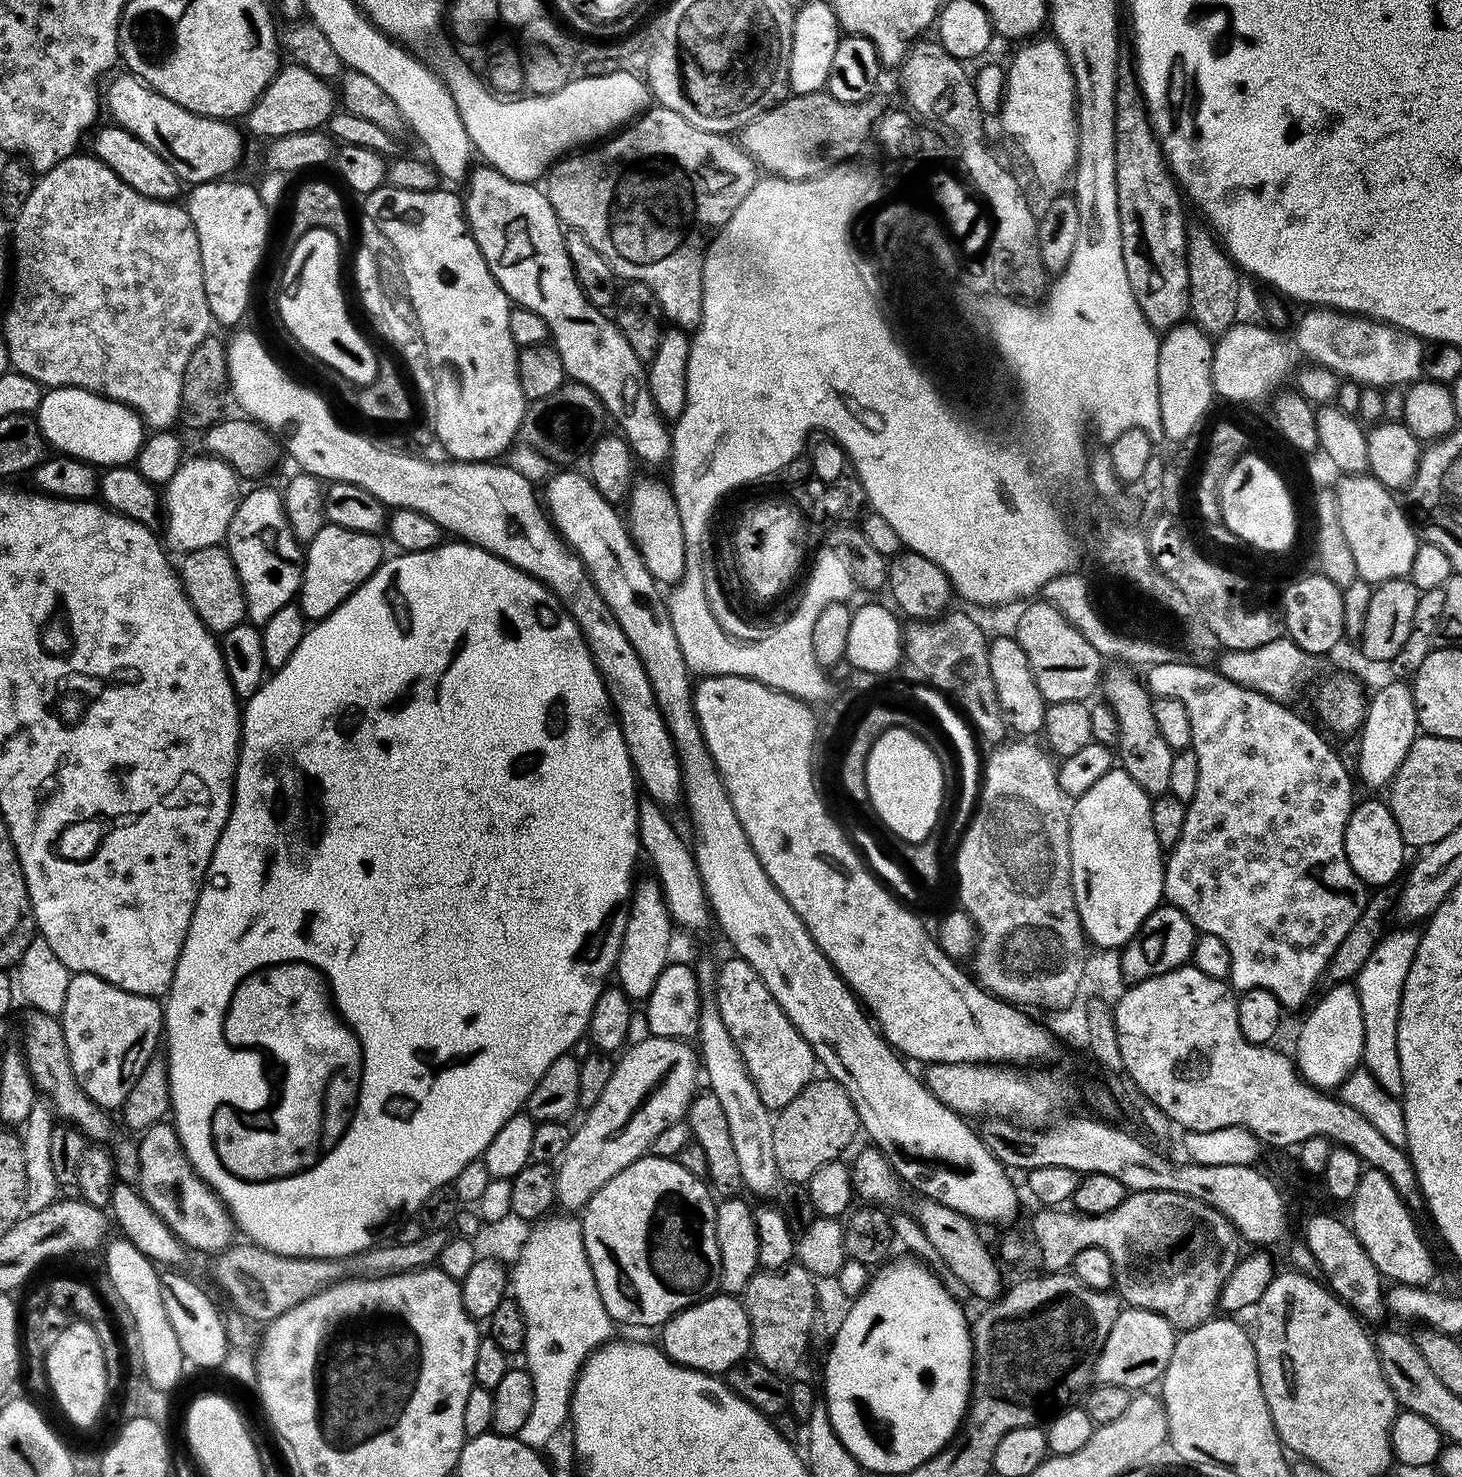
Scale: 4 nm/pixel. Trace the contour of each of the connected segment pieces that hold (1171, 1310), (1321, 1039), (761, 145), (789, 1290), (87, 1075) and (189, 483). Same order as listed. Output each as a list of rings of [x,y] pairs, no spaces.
[[[1128,1192],[1123,1202],[1114,1206],[1114,1210],[1097,1216],[1086,1216],[1084,1213],[1075,1210],[1069,1210],[1069,1212],[1064,1212],[1068,1210],[1040,1211],[1044,1212],[1038,1213],[1032,1220],[1032,1240],[1036,1243],[1036,1252],[1040,1255],[1040,1264],[1044,1267],[1041,1269],[1045,1273],[1051,1274],[1071,1269],[1073,1258],[1082,1250],[1090,1250],[1091,1248],[1106,1250],[1106,1254],[1110,1254],[1110,1262],[1114,1262],[1114,1274],[1116,1275],[1114,1288],[1121,1301],[1129,1308],[1145,1308],[1162,1314],[1166,1318],[1166,1322],[1170,1322],[1172,1327],[1177,1330],[1197,1328],[1199,1324],[1204,1324],[1207,1320],[1213,1319],[1220,1302],[1222,1286],[1226,1282],[1226,1278],[1230,1278],[1230,1270],[1236,1267],[1242,1256],[1242,1251],[1240,1252],[1241,1241],[1238,1239],[1236,1228],[1221,1212],[1214,1210],[1209,1204],[1202,1203],[1201,1200],[1195,1200],[1177,1192]]]
[[[1355,983],[1334,984],[1329,992],[1307,1009],[1308,1017],[1296,1036],[1294,1063],[1299,1075],[1317,1090],[1336,1090],[1344,1080],[1361,1067],[1364,1055],[1362,1008],[1358,1002]]]
[[[828,91],[815,92],[798,96],[789,95],[781,104],[775,104],[758,118],[754,118],[746,127],[739,129],[738,143],[750,159],[756,161],[765,173],[782,180],[811,180],[820,176],[829,168],[835,168],[841,162],[851,161],[852,156],[860,152],[860,147],[873,135],[877,120],[882,115],[882,109],[872,104],[871,99],[863,100],[861,104],[838,102]]]
[[[798,1262],[777,1272],[758,1270],[742,1294],[742,1303],[750,1322],[751,1355],[771,1372],[794,1371],[810,1352],[811,1322],[816,1308],[813,1276]]]
[[[77,972],[69,978],[65,1005],[58,1015],[65,1034],[69,1064],[76,1083],[100,1108],[119,1109],[130,1086],[157,1051],[166,1012],[155,996],[143,996],[122,990],[89,972]]]
[[[199,455],[193,460],[192,457],[185,459],[178,466],[178,474],[174,474],[174,478],[170,478],[170,482],[162,488],[163,539],[173,553],[187,554],[223,545],[228,535],[230,518],[234,518],[234,510],[240,503],[241,477],[219,456]]]

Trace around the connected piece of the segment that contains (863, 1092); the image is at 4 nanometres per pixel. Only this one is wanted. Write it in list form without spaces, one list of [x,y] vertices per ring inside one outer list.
[[[560,470],[557,476],[552,476],[548,480],[548,485],[542,488],[542,503],[548,513],[549,521],[554,525],[557,532],[560,533],[560,537],[564,539],[572,551],[580,555],[580,560],[586,566],[586,570],[590,574],[590,578],[594,582],[594,586],[598,586],[598,594],[602,594],[602,602],[606,602],[606,606],[610,606],[610,610],[614,613],[614,618],[618,618],[618,626],[622,626],[623,632],[626,633],[626,638],[630,638],[630,646],[634,646],[634,651],[638,653],[638,658],[642,658],[642,666],[646,666],[646,678],[650,678],[650,686],[654,686],[654,696],[658,702],[658,706],[662,710],[662,718],[666,722],[666,726],[670,730],[672,735],[672,741],[676,747],[676,753],[680,759],[680,769],[684,775],[684,791],[682,793],[683,799],[688,800],[688,816],[692,819],[692,832],[696,835],[696,844],[694,840],[694,855],[696,858],[696,865],[698,866],[698,874],[702,878],[702,886],[704,887],[704,893],[708,896],[708,906],[712,910],[712,914],[715,923],[720,924],[720,928],[724,931],[726,939],[732,943],[732,948],[737,957],[741,960],[745,960],[749,966],[752,967],[758,974],[758,978],[762,978],[762,982],[766,986],[766,990],[770,990],[770,994],[774,998],[774,1002],[778,1002],[778,1006],[782,1006],[782,1010],[786,1014],[786,1018],[790,1018],[790,1022],[795,1028],[800,1031],[802,1038],[806,1038],[806,1042],[814,1050],[817,1061],[822,1065],[831,1079],[836,1080],[846,1090],[846,1094],[850,1094],[850,1098],[854,1102],[854,1110],[858,1114],[860,1119],[860,1128],[869,1136],[871,1143],[875,1147],[879,1148],[885,1156],[888,1157],[888,1161],[892,1163],[892,1169],[900,1177],[901,1181],[905,1185],[908,1184],[916,1192],[921,1192],[921,1197],[929,1200],[937,1200],[942,1206],[950,1206],[950,1210],[958,1210],[963,1216],[968,1216],[974,1222],[981,1222],[980,1220],[993,1220],[996,1224],[1004,1224],[1007,1220],[1012,1220],[1016,1216],[1016,1211],[1020,1208],[1020,1200],[1016,1197],[1016,1188],[1012,1185],[1012,1180],[1009,1173],[1006,1171],[1003,1164],[996,1159],[996,1155],[987,1148],[982,1139],[981,1133],[976,1132],[971,1128],[969,1121],[965,1117],[961,1116],[959,1112],[950,1110],[942,1102],[938,1102],[938,1098],[934,1098],[934,1094],[930,1094],[930,1090],[925,1088],[924,1081],[919,1075],[916,1076],[907,1068],[909,1065],[905,1063],[903,1059],[890,1047],[887,1040],[880,1035],[877,1025],[873,1023],[871,1019],[866,1015],[865,1009],[862,1007],[859,1000],[856,999],[855,992],[845,984],[844,979],[839,976],[834,970],[834,966],[827,958],[822,954],[820,947],[814,942],[812,935],[806,930],[806,926],[802,922],[802,918],[798,918],[798,914],[790,906],[790,902],[786,902],[786,898],[782,898],[782,894],[774,886],[774,882],[770,882],[770,878],[766,874],[766,870],[762,870],[762,862],[758,862],[758,854],[754,854],[754,850],[750,846],[750,838],[746,838],[746,830],[742,830],[742,822],[738,822],[738,814],[734,814],[734,806],[730,802],[730,794],[726,790],[726,786],[722,782],[720,772],[716,769],[716,763],[712,760],[710,750],[706,746],[704,741],[704,735],[700,729],[700,723],[696,717],[696,707],[692,701],[692,693],[694,691],[694,676],[688,667],[686,658],[684,657],[684,651],[682,646],[678,646],[678,634],[674,634],[674,626],[672,625],[672,619],[668,613],[668,605],[665,597],[660,597],[662,592],[661,585],[656,583],[656,579],[650,574],[650,570],[646,570],[646,562],[642,562],[642,554],[637,550],[635,544],[632,543],[632,536],[628,532],[628,525],[622,519],[617,509],[610,502],[606,502],[606,498],[602,498],[602,494],[597,490],[596,485],[592,483],[591,479],[583,471],[572,472],[576,470]]]

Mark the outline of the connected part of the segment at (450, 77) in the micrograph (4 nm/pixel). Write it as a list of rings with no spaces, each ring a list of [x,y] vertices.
[[[460,60],[445,62],[442,79],[454,106],[458,106],[462,126],[466,126],[466,134],[470,134],[479,159],[481,156],[487,167],[496,168],[506,174],[506,178],[518,182],[539,181],[539,176],[541,179],[565,154],[603,141],[609,134],[631,124],[650,104],[647,83],[627,70],[608,77],[580,74],[562,86],[562,90],[554,90],[554,94],[524,94],[507,102],[493,94],[489,85],[481,77],[480,81]]]

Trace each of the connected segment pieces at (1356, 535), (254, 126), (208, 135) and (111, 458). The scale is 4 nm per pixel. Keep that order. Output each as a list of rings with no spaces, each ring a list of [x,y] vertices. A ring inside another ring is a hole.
[[[1370,474],[1341,475],[1334,491],[1338,502],[1338,514],[1342,518],[1342,534],[1346,534],[1346,542],[1354,553],[1357,577],[1373,586],[1394,578],[1407,577],[1410,566],[1414,566],[1418,532],[1412,529],[1411,522],[1404,517],[1399,502],[1392,497],[1395,495],[1389,489],[1383,488]]]
[[[288,62],[276,73],[270,86],[266,86],[256,105],[249,110],[246,117],[247,131],[252,131],[256,136],[268,136],[267,138],[315,132],[327,125],[328,117],[337,108],[338,96],[329,81],[318,78],[318,74],[306,70],[301,64]]]
[[[113,75],[107,81],[108,88],[106,84],[102,92],[103,107],[116,119],[113,121],[119,127],[134,134],[134,138],[146,142],[154,154],[162,157],[180,175],[185,185],[208,184],[211,180],[235,173],[232,171],[239,166],[244,156],[245,136],[243,131],[240,133],[235,128],[235,123],[194,114],[178,106],[178,102],[170,102],[170,98],[158,94],[139,76],[123,75]]]
[[[50,388],[41,395],[34,419],[44,435],[45,441],[52,444],[57,453],[73,456],[93,466],[128,466],[135,461],[144,445],[146,425],[139,414],[117,400],[107,400],[99,392],[87,392],[81,388]]]

